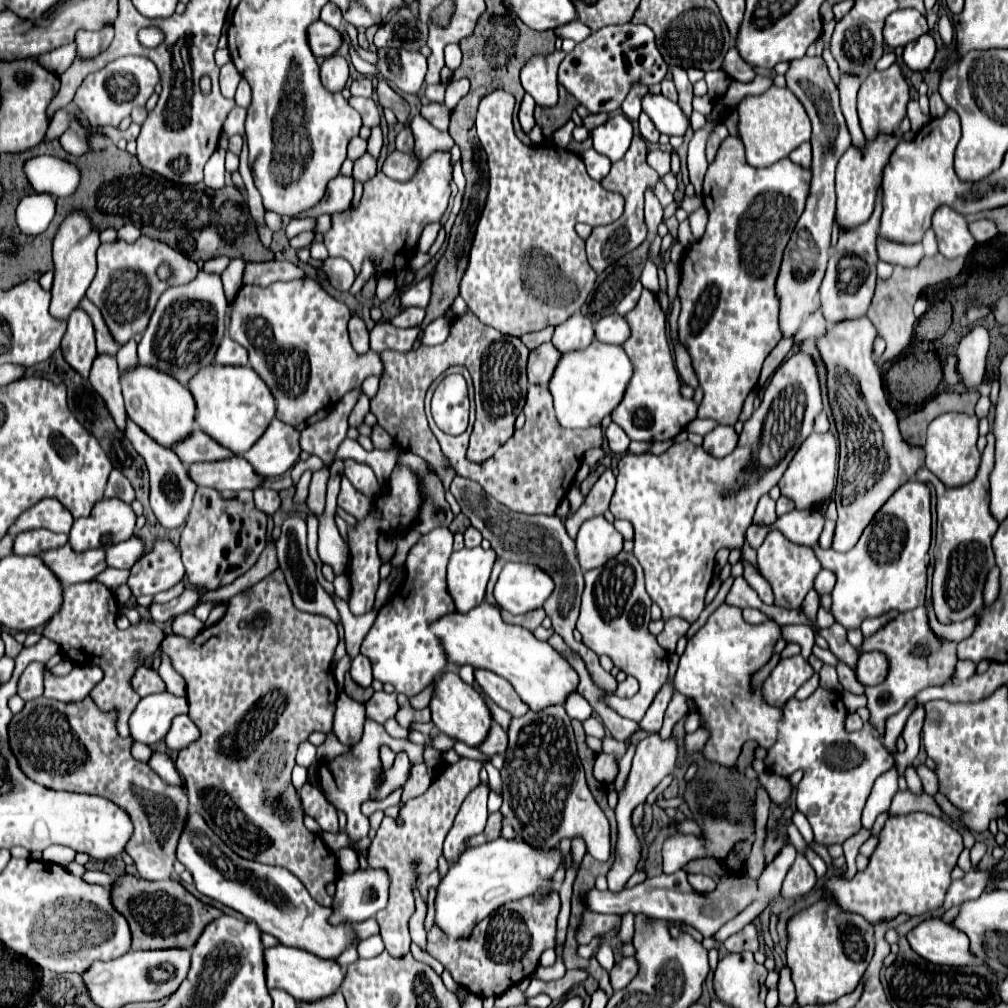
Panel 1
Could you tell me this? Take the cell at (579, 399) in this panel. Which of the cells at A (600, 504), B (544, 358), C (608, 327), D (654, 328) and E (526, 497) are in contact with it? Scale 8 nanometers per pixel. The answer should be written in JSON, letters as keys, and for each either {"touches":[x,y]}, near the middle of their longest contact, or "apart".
{"A":"apart","B":{"touches":[555,369]},"C":{"touches":[608,343]},"D":{"touches":[628,381]},"E":{"touches":[557,418]}}

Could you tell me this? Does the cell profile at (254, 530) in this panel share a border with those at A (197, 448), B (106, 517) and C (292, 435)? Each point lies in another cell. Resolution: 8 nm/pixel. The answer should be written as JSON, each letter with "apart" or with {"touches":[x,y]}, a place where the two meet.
{"A":"apart","B":"apart","C":"apart"}

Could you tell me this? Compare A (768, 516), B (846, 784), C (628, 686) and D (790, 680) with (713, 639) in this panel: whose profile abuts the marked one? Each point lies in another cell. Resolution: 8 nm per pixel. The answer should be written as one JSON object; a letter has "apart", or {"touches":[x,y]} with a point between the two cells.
{"A":"apart","B":{"touches":[778,729]},"C":"apart","D":{"touches":[765,701]}}

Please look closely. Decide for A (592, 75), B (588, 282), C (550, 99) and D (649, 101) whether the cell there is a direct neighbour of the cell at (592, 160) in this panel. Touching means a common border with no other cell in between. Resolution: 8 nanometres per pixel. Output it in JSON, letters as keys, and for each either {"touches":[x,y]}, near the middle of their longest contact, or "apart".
{"A":"apart","B":{"touches":[587,170]},"C":"apart","D":"apart"}

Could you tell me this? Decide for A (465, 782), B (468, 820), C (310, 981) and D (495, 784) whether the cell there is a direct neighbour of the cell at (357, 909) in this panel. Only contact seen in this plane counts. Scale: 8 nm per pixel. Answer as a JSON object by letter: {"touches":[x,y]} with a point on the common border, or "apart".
{"A":{"touches":[390,886]},"B":"apart","C":"apart","D":"apart"}

